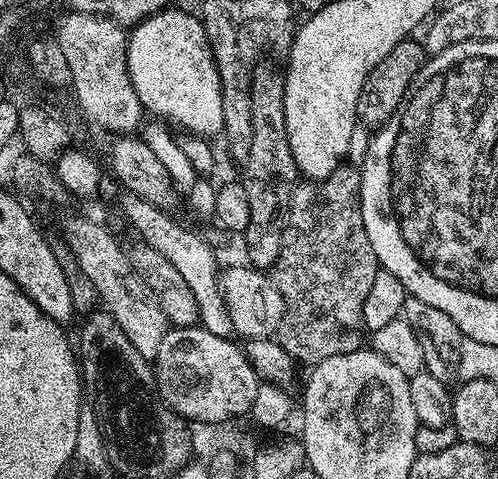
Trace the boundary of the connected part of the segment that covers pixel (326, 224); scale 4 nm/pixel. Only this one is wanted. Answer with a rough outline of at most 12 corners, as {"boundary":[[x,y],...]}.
{"boundary":[[360,169],[297,183],[278,341],[313,366],[361,347],[376,255]]}

